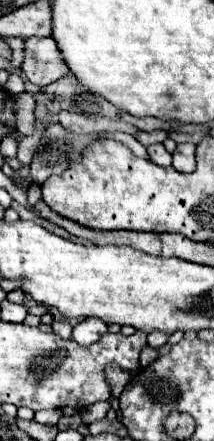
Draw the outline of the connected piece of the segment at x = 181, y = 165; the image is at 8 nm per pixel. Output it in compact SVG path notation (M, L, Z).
M180 143L176 147L176 151L172 153L172 159L174 159L172 165L178 171L190 173L192 169L196 169L196 145L194 143Z

